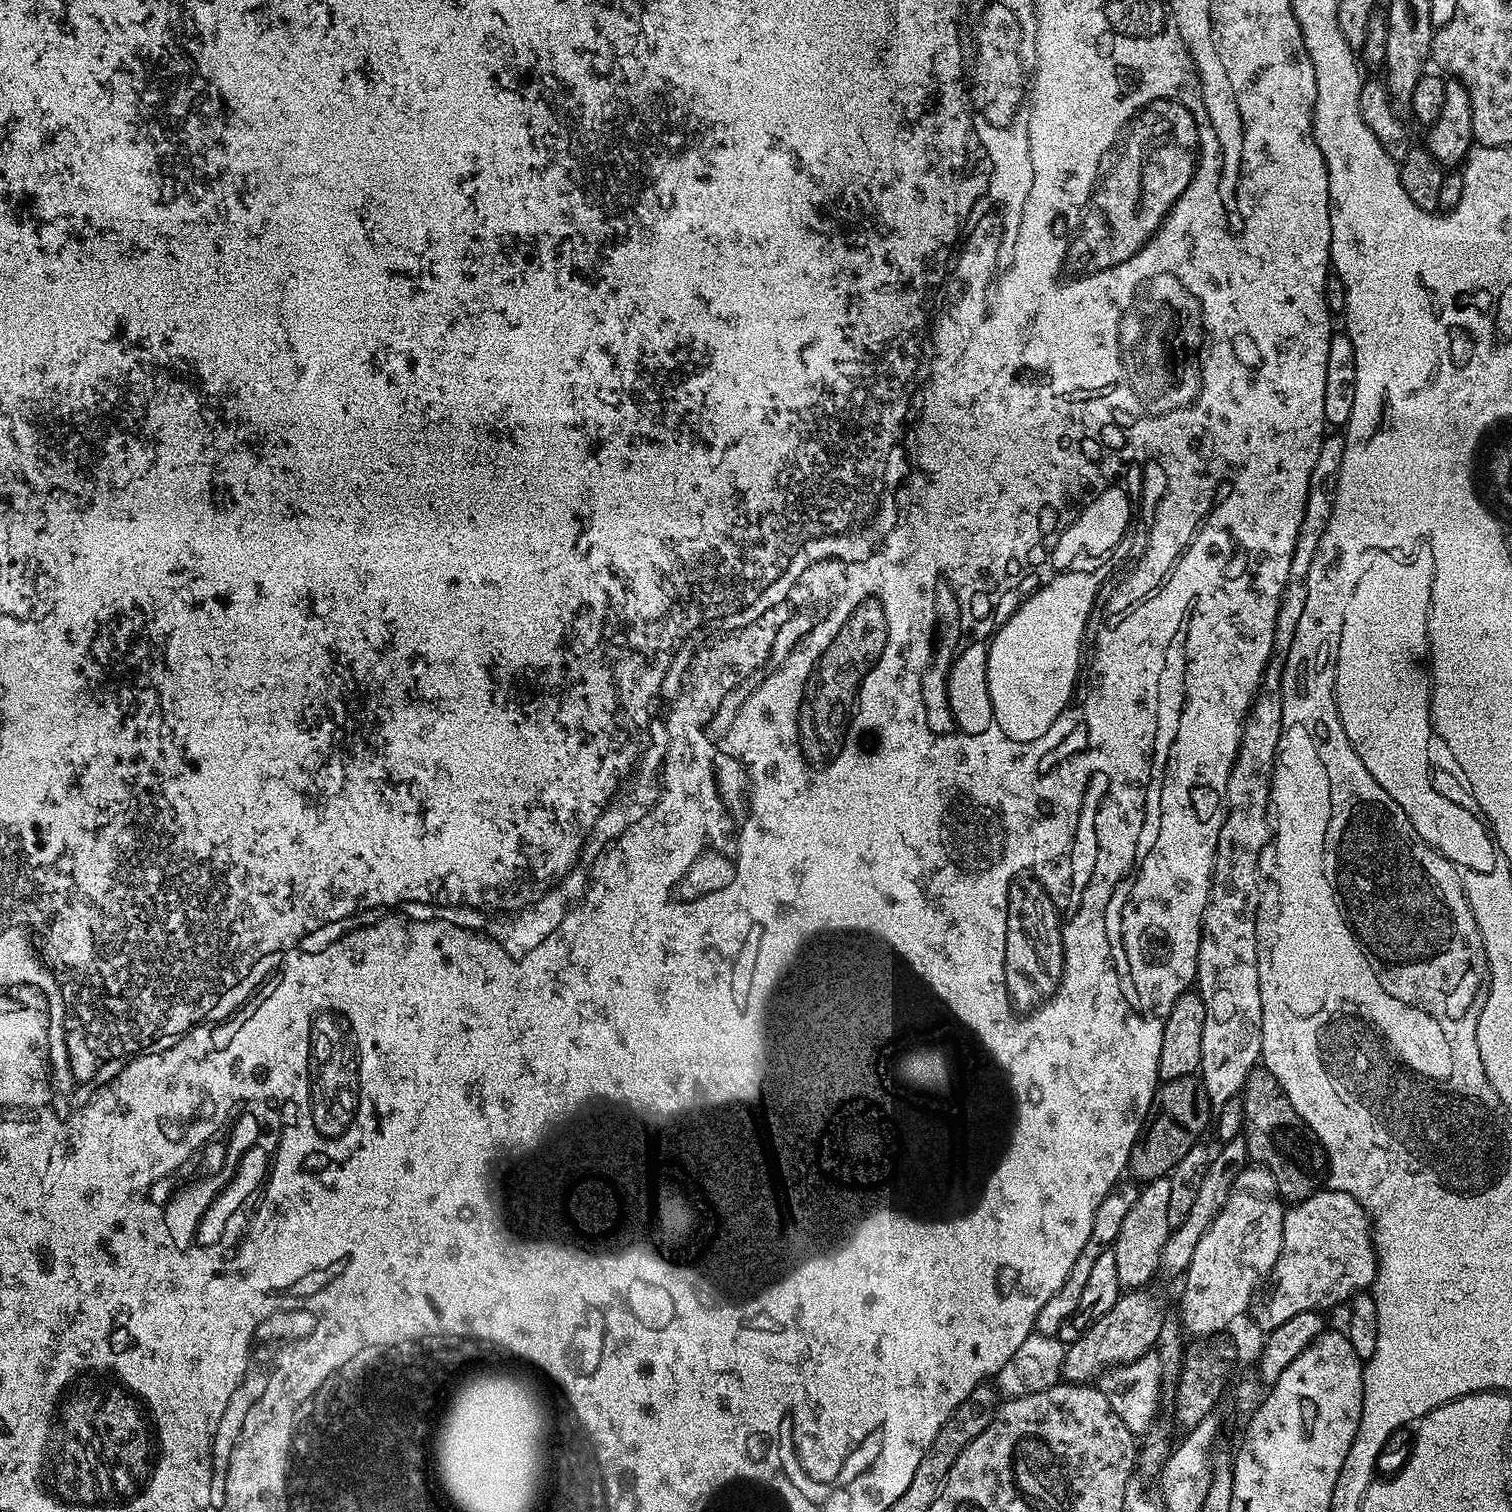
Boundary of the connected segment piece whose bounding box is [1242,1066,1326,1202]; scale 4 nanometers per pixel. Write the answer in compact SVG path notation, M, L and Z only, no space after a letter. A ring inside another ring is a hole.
M1263 1066L1255 1067L1245 1080L1242 1091L1244 1102L1244 1126L1242 1139L1248 1144L1249 1157L1274 1174L1281 1197L1295 1202L1304 1200L1317 1191L1316 1171L1326 1164L1316 1135L1309 1130L1306 1122L1290 1106L1286 1090L1278 1086L1278 1078Z

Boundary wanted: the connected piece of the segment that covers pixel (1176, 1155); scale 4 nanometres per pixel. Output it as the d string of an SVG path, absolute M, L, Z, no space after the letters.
M1197 1075L1163 1081L1152 1096L1147 1117L1130 1150L1129 1173L1132 1172L1140 1182L1151 1182L1165 1177L1199 1141L1198 1135L1207 1124L1209 1127L1211 1120L1209 1098Z

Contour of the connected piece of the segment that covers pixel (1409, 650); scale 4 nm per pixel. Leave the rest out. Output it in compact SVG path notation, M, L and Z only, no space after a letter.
M1377 551L1365 563L1364 573L1358 578L1358 586L1354 586L1354 594L1350 598L1350 606L1346 606L1346 618L1342 618L1342 638L1338 642L1338 658L1336 659L1336 709L1338 718L1342 722L1342 730L1346 730L1346 738L1350 738L1350 746L1362 758L1362 766L1370 770L1374 782L1406 810L1406 818L1422 834L1422 838L1436 852L1441 852L1451 864L1461 870L1470 872L1489 872L1492 869L1492 848L1488 848L1488 836L1480 832L1480 824L1468 816L1468 812L1460 812L1460 808L1452 808L1452 804L1444 804L1432 788L1428 788L1428 776L1424 776L1424 740L1428 740L1428 680L1424 680L1424 668L1420 668L1420 660L1424 660L1424 608L1428 608L1428 580L1432 580L1432 560L1428 556L1420 556L1416 564L1400 564L1400 560L1393 558L1391 551Z

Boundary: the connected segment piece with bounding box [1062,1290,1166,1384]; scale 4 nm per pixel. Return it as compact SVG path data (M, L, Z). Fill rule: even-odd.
M1128 1290L1121 1295L1118 1302L1114 1302L1114 1306L1110 1310L1110 1314L1102 1314L1102 1318L1098 1318L1083 1334L1077 1338L1073 1344L1067 1345L1064 1354L1064 1367L1062 1376L1069 1384L1088 1384L1100 1371L1111 1369L1113 1366L1122 1364L1131 1364L1133 1360L1137 1360L1139 1356L1144 1355L1157 1343L1160 1337L1160 1327L1164 1324L1166 1313L1164 1313L1164 1300L1156 1292L1148 1292L1149 1290Z

